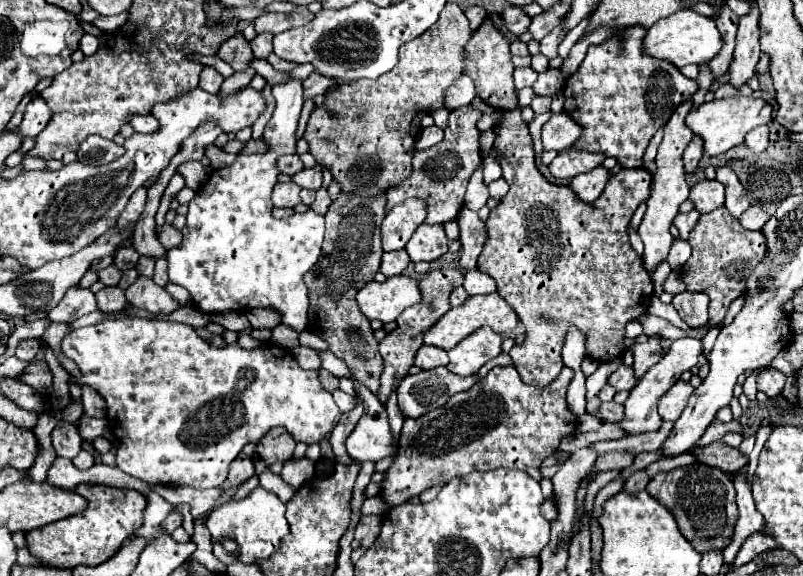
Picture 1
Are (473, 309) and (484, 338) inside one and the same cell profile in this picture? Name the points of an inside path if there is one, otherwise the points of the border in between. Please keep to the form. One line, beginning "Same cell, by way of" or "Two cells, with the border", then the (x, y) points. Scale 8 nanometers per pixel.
Two cells, with the border (448, 352), (455, 345), (463, 342), (463, 339), (466, 339), (471, 333), (483, 327), (490, 327), (496, 334), (502, 335), (504, 338)

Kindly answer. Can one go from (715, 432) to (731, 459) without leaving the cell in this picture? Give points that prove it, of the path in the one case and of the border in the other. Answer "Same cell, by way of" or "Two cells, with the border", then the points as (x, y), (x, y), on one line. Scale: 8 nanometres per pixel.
Two cells, with the border (695, 447), (706, 447), (707, 445), (709, 445), (709, 443), (715, 443), (715, 441), (722, 440)

